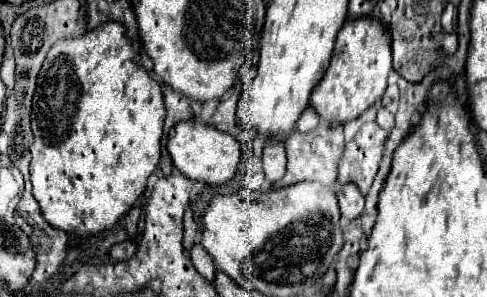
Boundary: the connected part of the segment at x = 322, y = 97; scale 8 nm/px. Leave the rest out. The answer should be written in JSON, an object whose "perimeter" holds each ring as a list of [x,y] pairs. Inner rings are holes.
{"perimeter":[[[348,20],[336,38],[336,50],[328,72],[314,88],[310,106],[326,122],[350,122],[370,108],[386,90],[386,80],[392,70],[392,48],[386,30],[378,20]]]}

